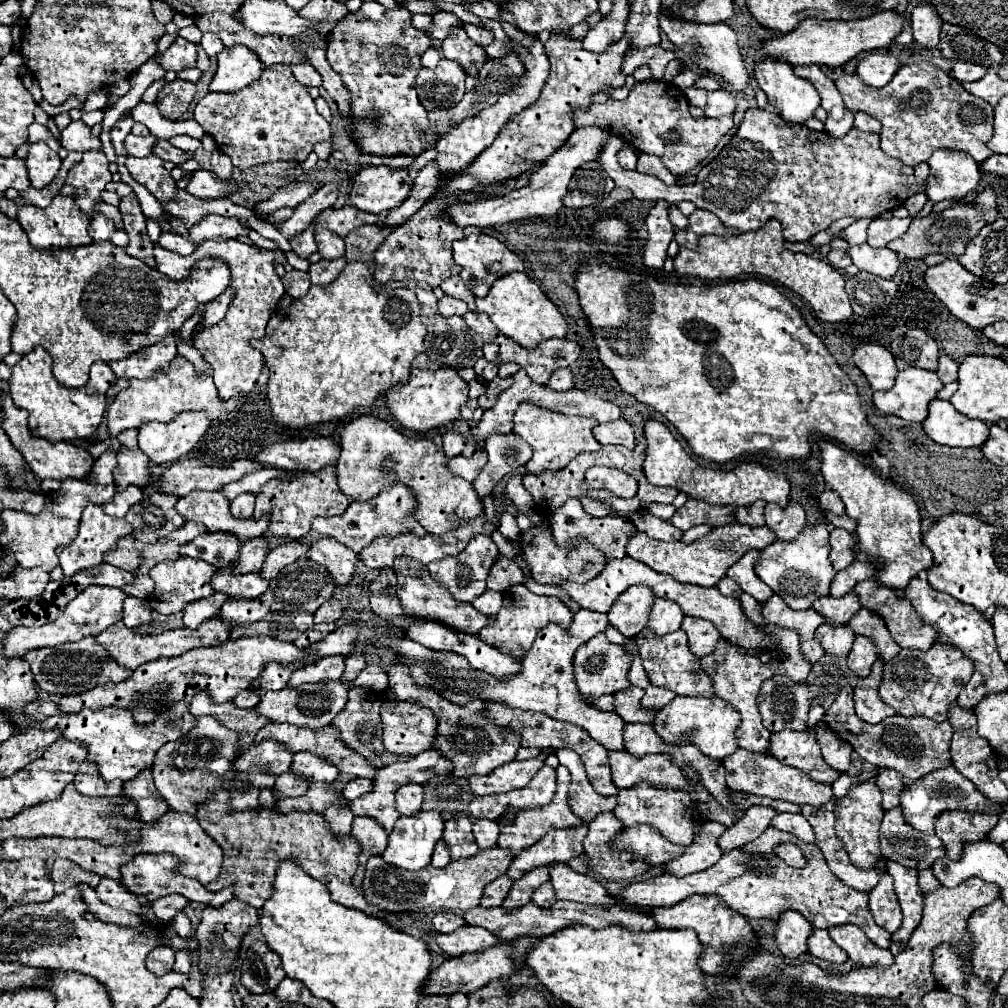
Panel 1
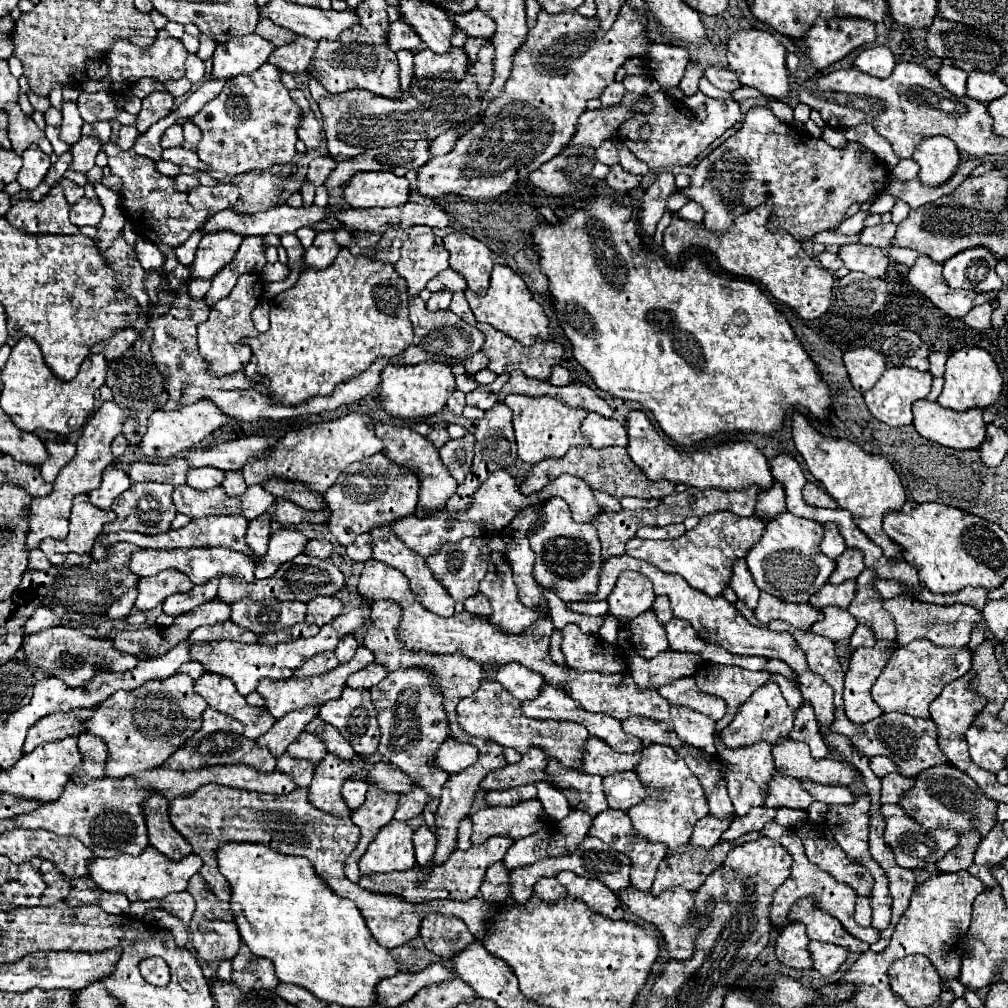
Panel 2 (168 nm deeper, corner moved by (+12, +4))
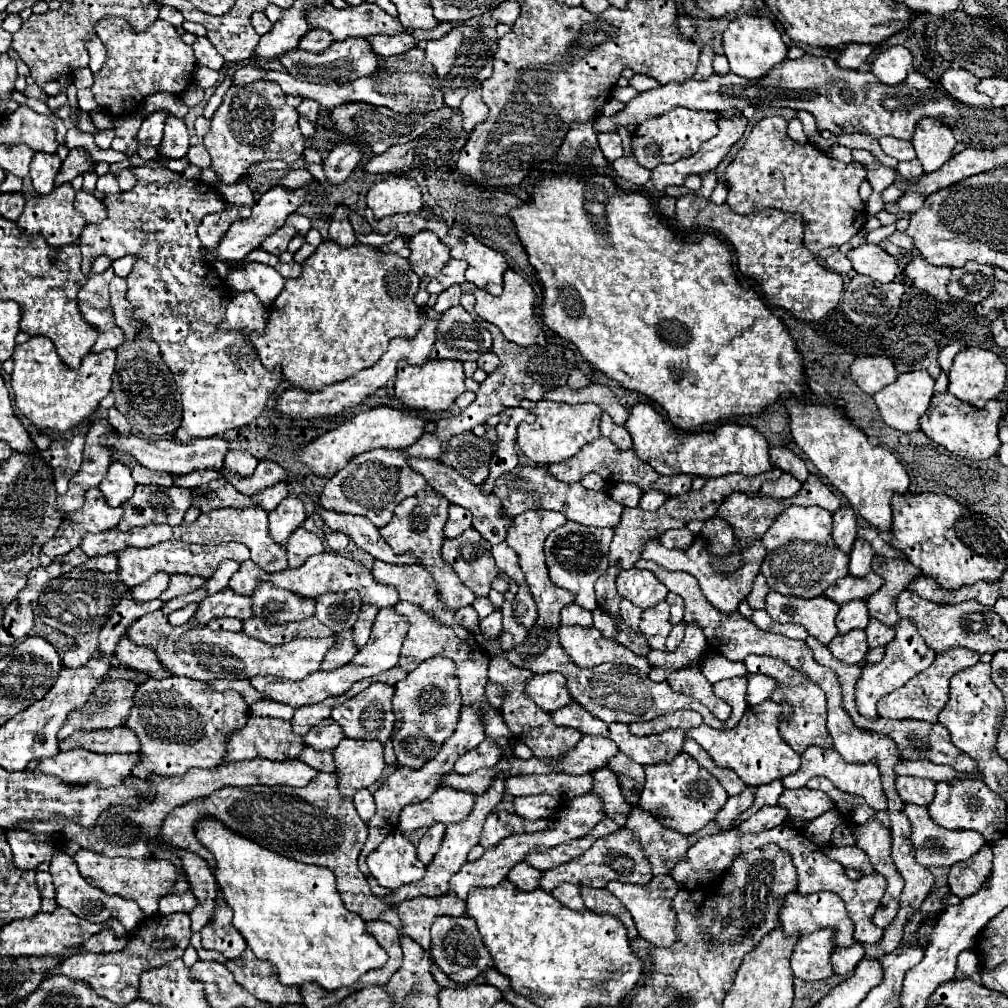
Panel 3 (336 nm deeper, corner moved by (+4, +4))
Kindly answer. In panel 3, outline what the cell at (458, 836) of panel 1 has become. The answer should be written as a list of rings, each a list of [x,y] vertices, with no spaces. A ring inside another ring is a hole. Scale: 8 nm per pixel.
[[[444,656],[424,660],[400,684],[394,686],[394,714],[400,726],[394,732],[394,752],[400,766],[420,768],[440,752],[446,738],[452,736],[460,714],[460,690],[456,680],[456,666]]]

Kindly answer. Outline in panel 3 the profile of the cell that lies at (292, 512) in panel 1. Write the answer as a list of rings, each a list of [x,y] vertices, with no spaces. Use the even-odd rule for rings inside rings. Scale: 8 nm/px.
[[[376,406],[372,410],[360,412],[358,416],[346,420],[344,424],[340,424],[338,428],[322,434],[320,438],[316,438],[314,442],[310,442],[306,448],[302,448],[298,452],[298,458],[312,468],[314,474],[318,476],[328,476],[338,472],[340,468],[344,468],[354,456],[372,450],[372,448],[408,448],[412,446],[422,434],[424,434],[424,426],[426,420],[412,416],[408,412],[390,408],[390,406]]]

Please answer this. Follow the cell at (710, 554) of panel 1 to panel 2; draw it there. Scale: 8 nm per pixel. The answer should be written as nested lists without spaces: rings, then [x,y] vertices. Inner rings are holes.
[[[714,512],[700,518],[700,524],[694,530],[684,532],[676,540],[656,542],[656,540],[630,538],[626,542],[626,554],[638,560],[646,560],[656,568],[660,568],[662,572],[680,574],[692,588],[708,596],[720,596],[730,582],[734,560],[746,556],[746,552],[762,538],[764,528],[766,524],[758,516],[740,518],[732,512]]]

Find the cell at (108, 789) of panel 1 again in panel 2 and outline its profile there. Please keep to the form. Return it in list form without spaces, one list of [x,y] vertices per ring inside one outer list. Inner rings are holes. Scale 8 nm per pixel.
[[[80,734],[78,736],[78,748],[84,760],[80,760],[80,768],[72,772],[74,782],[90,782],[104,778],[104,762],[108,758],[108,748],[104,742],[92,734]]]

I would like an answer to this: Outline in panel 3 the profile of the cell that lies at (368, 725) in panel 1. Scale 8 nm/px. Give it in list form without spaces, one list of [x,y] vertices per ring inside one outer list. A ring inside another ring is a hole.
[[[370,684],[358,696],[346,700],[344,704],[332,708],[332,718],[344,728],[346,738],[354,740],[380,740],[386,742],[388,734],[394,730],[396,716],[392,712],[392,696],[394,688],[388,684]]]

